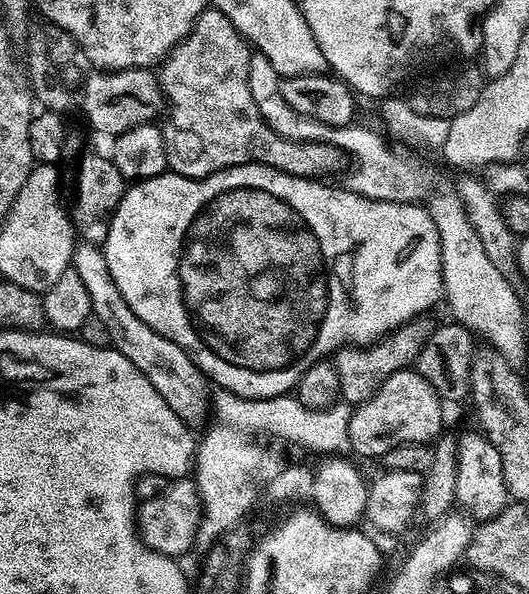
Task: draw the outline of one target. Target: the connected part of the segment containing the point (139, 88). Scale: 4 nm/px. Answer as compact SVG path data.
M150 68L94 70L83 79L80 87L80 110L98 132L116 138L141 124L157 121L164 112L164 88Z

